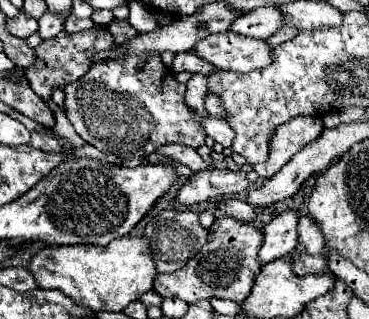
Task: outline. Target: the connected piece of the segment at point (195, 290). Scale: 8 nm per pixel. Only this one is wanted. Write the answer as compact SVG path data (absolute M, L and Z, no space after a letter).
M219 217L209 229L209 241L201 253L191 259L183 269L175 273L159 273L155 279L155 291L161 297L177 297L185 303L197 303L201 299L231 299L235 303L245 301L253 287L255 275L261 269L257 261L257 249L261 247L261 229L251 223L231 217Z

